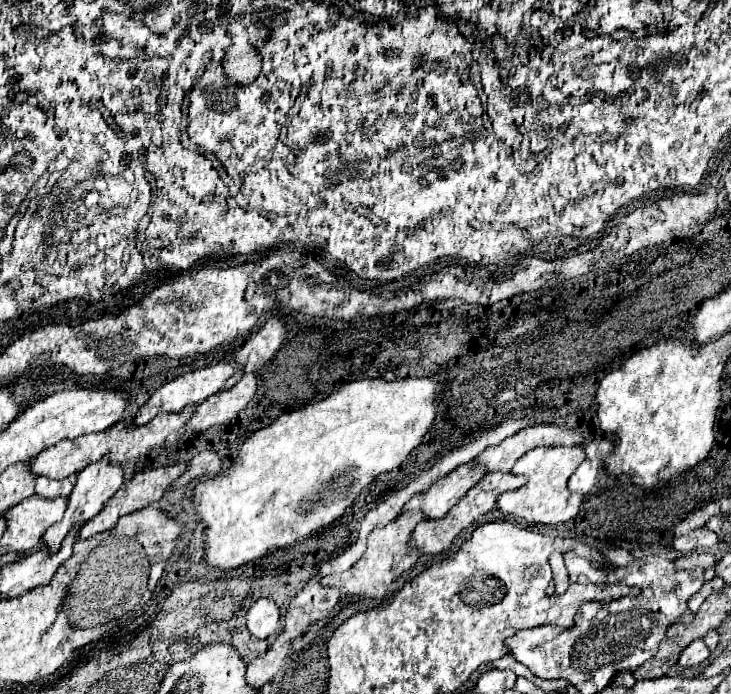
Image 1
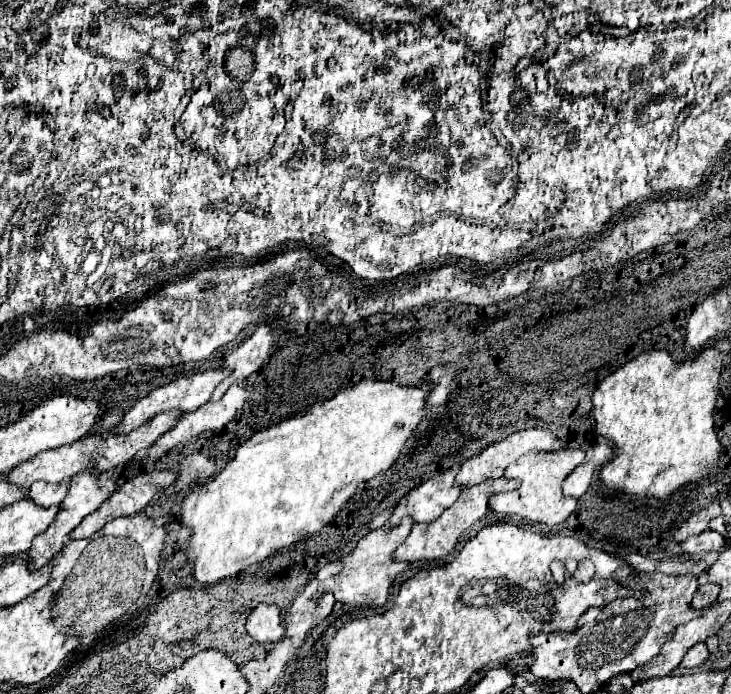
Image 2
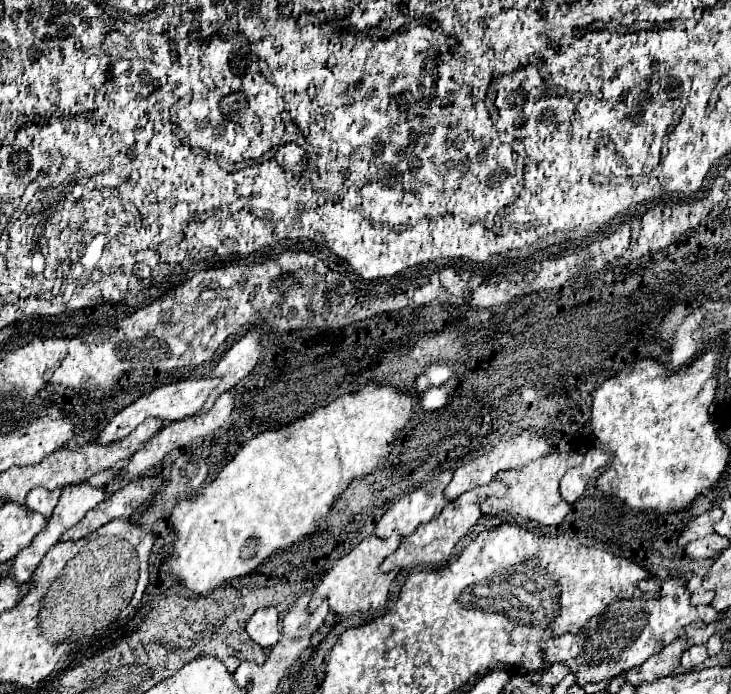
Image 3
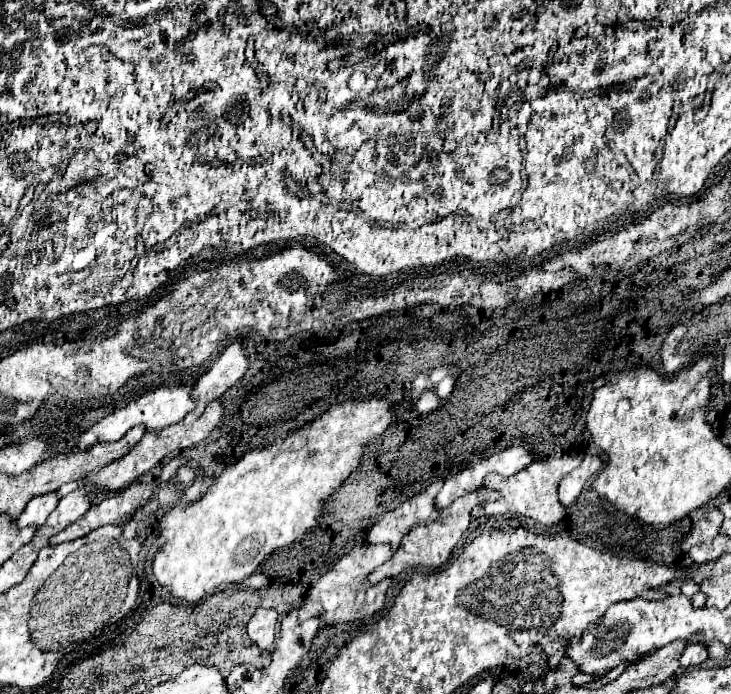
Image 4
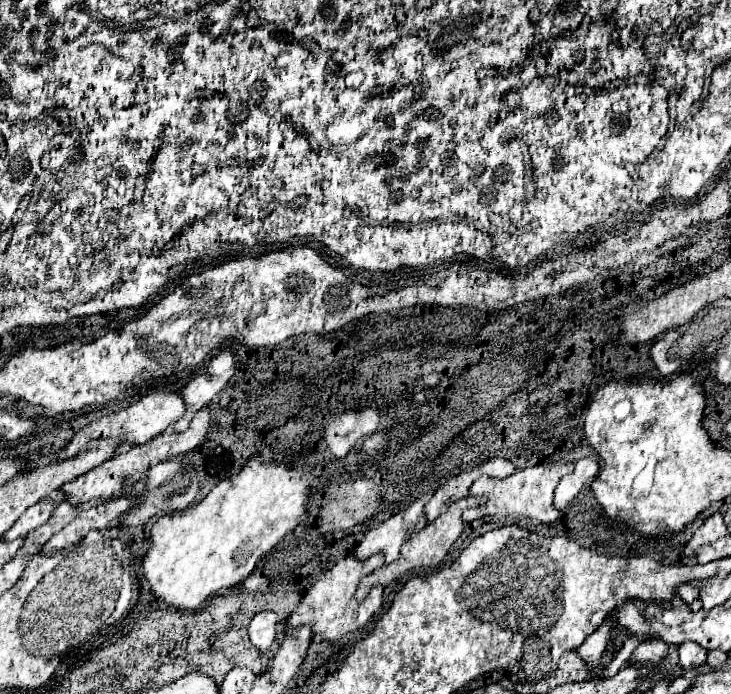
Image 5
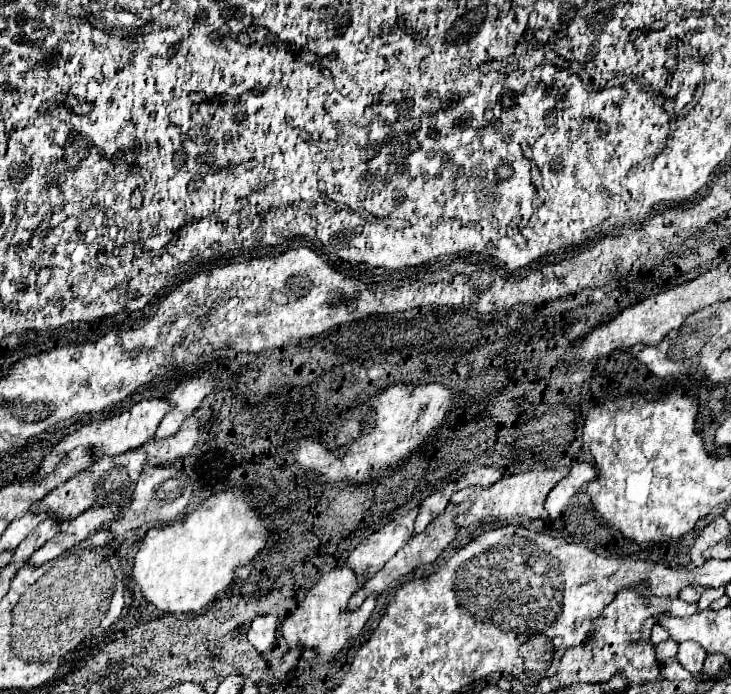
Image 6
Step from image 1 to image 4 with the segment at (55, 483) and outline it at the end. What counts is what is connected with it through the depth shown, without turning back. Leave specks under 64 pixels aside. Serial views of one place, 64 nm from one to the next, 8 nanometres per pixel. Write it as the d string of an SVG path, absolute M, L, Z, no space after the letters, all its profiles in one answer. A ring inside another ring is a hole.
M48 492L48 494L40 494L40 496L34 496L24 512L20 514L18 518L18 524L24 528L28 524L38 524L42 526L44 520L50 516L50 512L58 506L58 494L56 492Z

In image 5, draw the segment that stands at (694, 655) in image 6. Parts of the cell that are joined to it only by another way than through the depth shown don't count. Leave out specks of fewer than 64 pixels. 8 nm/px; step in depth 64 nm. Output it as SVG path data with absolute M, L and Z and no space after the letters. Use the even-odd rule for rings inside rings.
M684 642L680 646L680 666L684 670L692 670L692 668L700 668L702 664L706 664L706 650L700 648L698 644Z

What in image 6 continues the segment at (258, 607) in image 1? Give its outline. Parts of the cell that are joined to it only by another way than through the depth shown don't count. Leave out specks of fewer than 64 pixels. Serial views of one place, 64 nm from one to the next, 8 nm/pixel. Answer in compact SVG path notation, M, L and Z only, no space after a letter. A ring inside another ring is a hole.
M256 616L248 628L248 640L258 650L268 650L276 640L276 616Z

